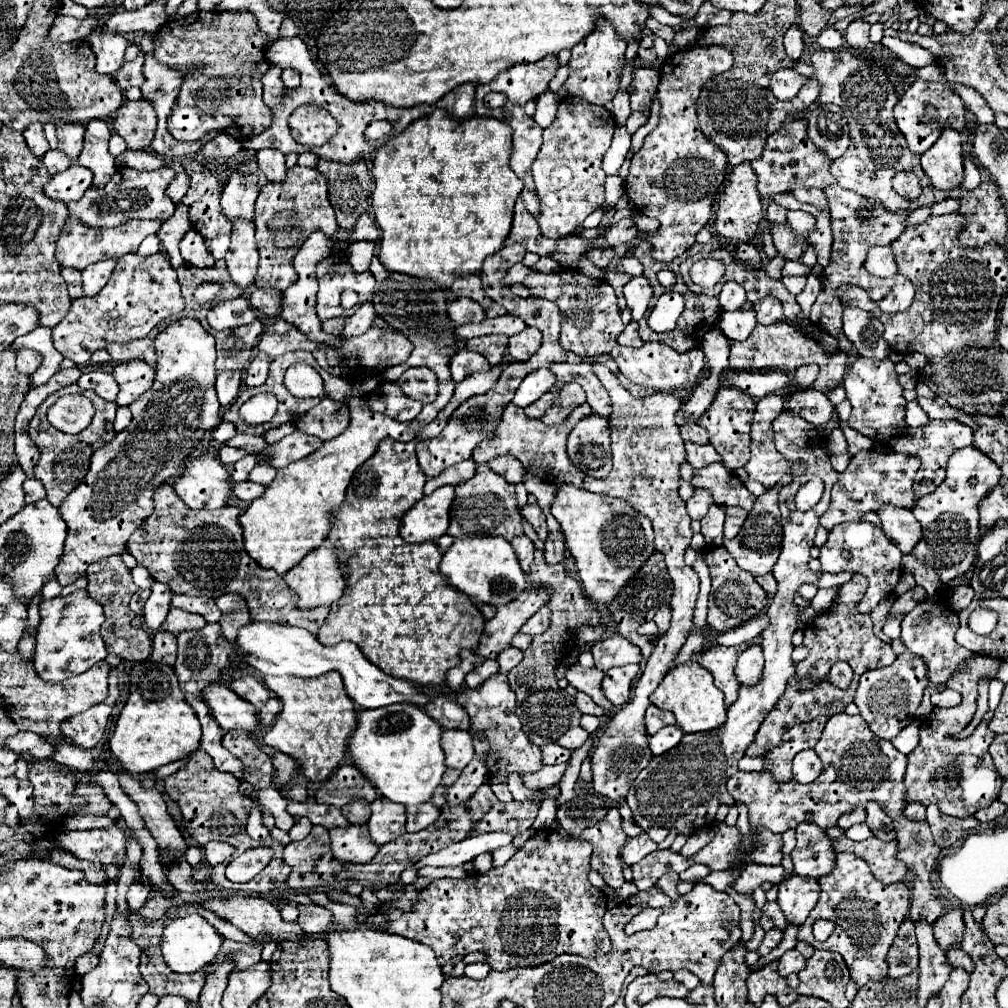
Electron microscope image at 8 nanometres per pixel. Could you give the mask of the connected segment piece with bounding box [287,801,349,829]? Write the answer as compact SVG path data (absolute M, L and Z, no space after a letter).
M289 803L289 813L295 817L307 817L313 825L321 825L325 829L333 827L347 827L347 819L341 815L341 809L333 805L319 805L319 803Z

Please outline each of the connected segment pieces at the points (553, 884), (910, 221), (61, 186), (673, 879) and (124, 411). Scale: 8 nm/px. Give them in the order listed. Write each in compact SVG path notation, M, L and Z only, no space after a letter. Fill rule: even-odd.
M551 829L537 831L503 867L493 867L485 875L471 873L465 879L435 879L429 887L419 891L419 899L413 901L413 911L383 911L385 925L381 929L429 945L441 965L473 951L485 953L487 963L495 971L543 965L561 953L575 953L581 957L605 955L611 949L609 935L601 923L607 897L587 879L591 871L589 859L591 845L587 841L565 841Z
M919 207L919 209L915 209L915 211L907 217L905 227L909 227L909 225L919 225L919 223L923 223L929 215L931 215L931 207Z
M71 165L69 169L57 173L51 177L51 181L45 185L45 193L51 199L59 199L65 203L79 201L83 193L91 187L93 173L81 165Z
M665 873L659 881L657 881L657 887L663 889L671 899L677 899L679 893L677 893L677 883L679 883L679 875L677 873Z
M119 407L115 417L115 431L123 431L131 423L131 411L129 407Z

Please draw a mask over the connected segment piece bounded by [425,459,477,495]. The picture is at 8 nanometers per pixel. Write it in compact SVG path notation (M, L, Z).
M475 459L461 461L459 465L453 465L453 467L445 469L439 477L427 479L427 483L425 483L425 495L429 495L431 491L443 487L445 483L447 483L447 485L459 485L459 483L465 483L465 481L469 481L471 477L475 477L475 473L477 473L477 463L475 463Z

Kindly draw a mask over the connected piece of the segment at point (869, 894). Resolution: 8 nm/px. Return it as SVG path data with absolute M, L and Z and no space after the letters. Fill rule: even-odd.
M837 853L835 869L821 877L819 885L821 897L807 921L799 927L799 941L805 941L815 949L841 951L857 989L887 979L887 953L897 937L901 921L905 921L909 913L909 887L905 883L883 885L873 877L869 865L853 853ZM817 919L829 919L835 923L835 931L825 943L819 943L811 933L811 925Z

